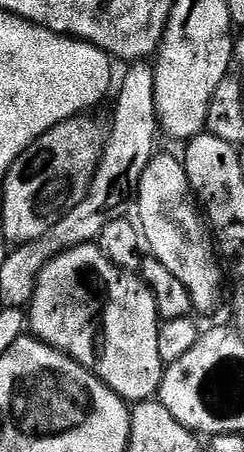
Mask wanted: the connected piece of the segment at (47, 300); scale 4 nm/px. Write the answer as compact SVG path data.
M96 242L84 243L75 249L67 249L63 253L59 253L59 257L52 259L39 273L33 299L27 305L27 327L31 332L32 338L38 339L41 343L46 343L48 347L54 347L57 351L62 351L64 355L70 355L76 363L83 365L95 377L99 377L99 381L103 381L103 385L110 387L117 396L130 405L142 403L144 399L152 399L160 392L161 382L165 376L167 366L159 357L159 329L161 324L162 320L157 314L155 297L144 279L141 278L140 274L134 273L132 270L116 267L101 252L101 248L98 247Z

